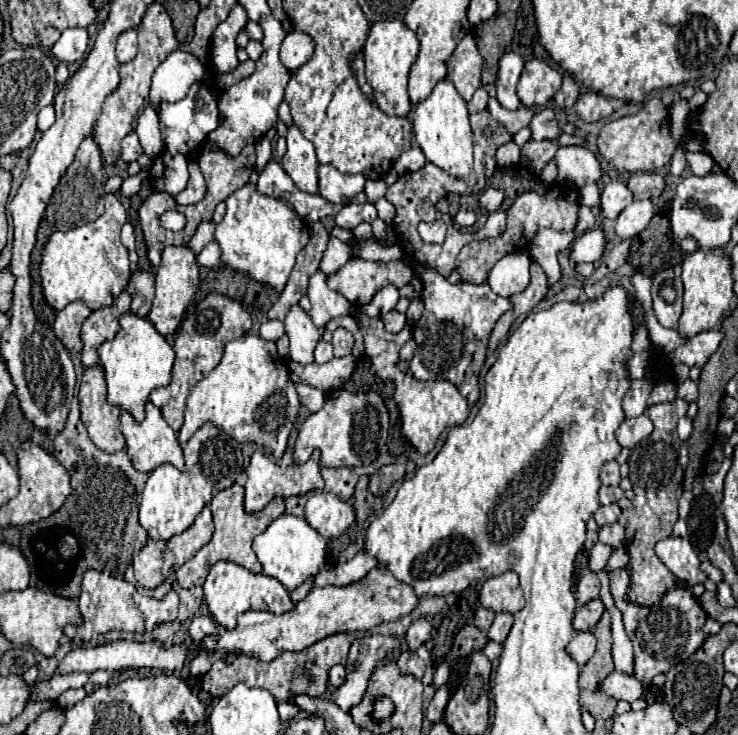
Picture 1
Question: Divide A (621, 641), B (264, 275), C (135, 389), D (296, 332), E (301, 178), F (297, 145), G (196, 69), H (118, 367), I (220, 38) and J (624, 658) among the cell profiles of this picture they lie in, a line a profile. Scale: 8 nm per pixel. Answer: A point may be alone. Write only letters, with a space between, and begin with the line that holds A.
A J
B
C H
D
E F
G
I

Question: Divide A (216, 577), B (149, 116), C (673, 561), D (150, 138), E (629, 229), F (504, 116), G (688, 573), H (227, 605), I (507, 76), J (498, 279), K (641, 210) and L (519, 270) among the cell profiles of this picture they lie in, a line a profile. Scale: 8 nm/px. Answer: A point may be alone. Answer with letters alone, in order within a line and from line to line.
A H
B D
C G
E K
F
I
J L

